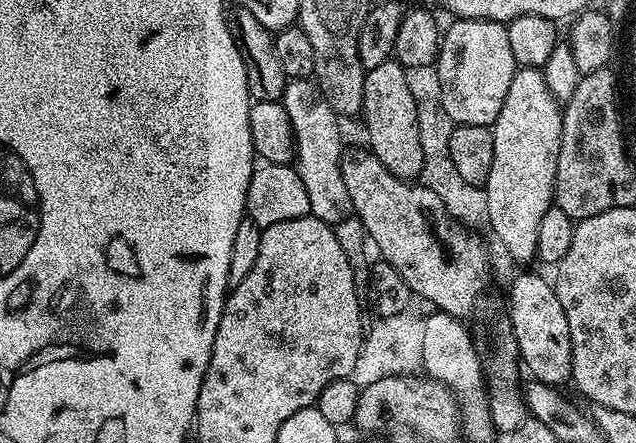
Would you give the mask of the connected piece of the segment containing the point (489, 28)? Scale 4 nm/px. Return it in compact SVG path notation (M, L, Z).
M461 17L453 19L449 29L444 30L441 39L441 53L437 57L435 72L437 85L441 88L441 109L450 117L453 125L487 125L492 126L499 111L503 107L503 99L507 99L507 90L511 87L511 79L519 66L515 55L511 55L511 43L507 40L507 28L502 22L487 19L471 19Z

